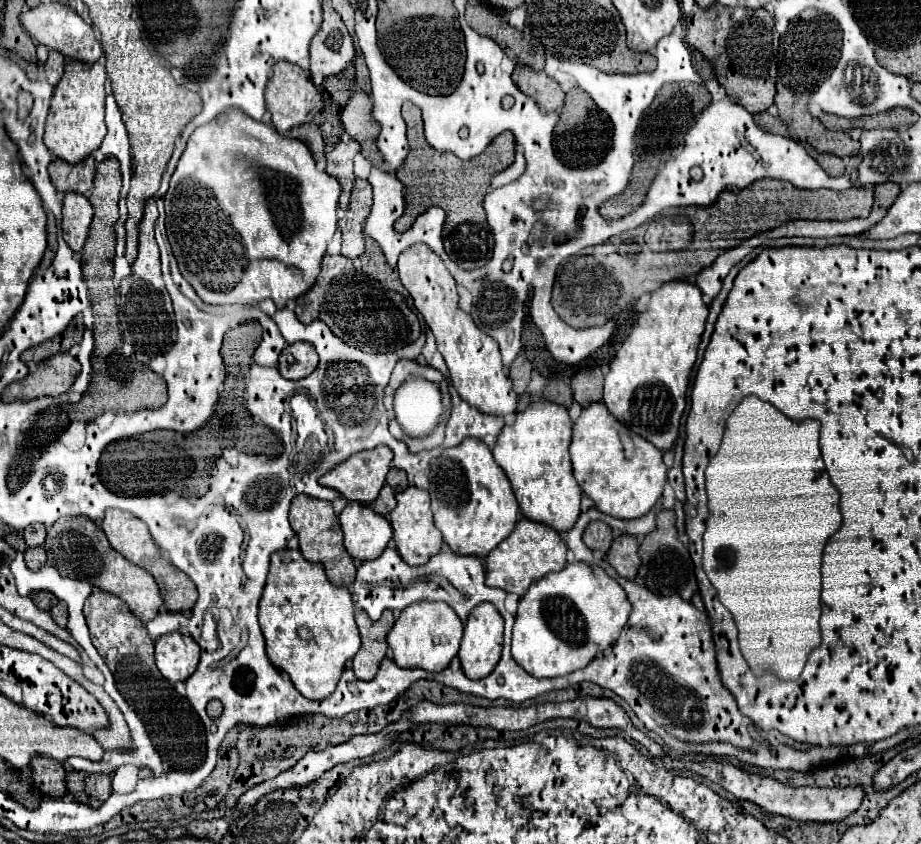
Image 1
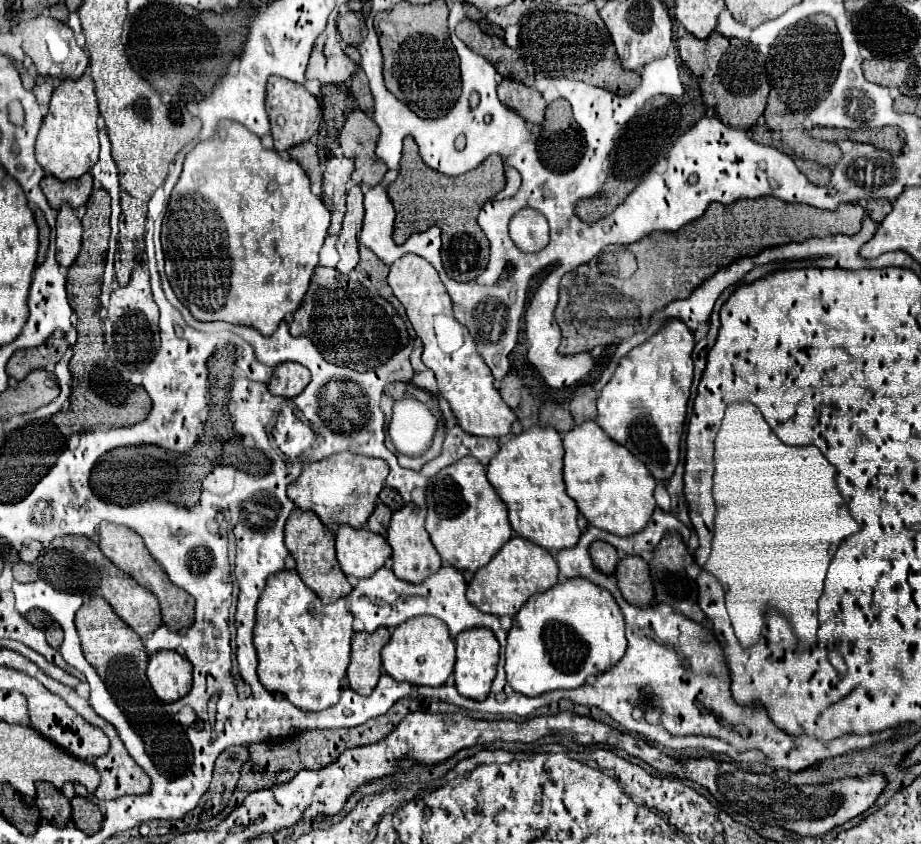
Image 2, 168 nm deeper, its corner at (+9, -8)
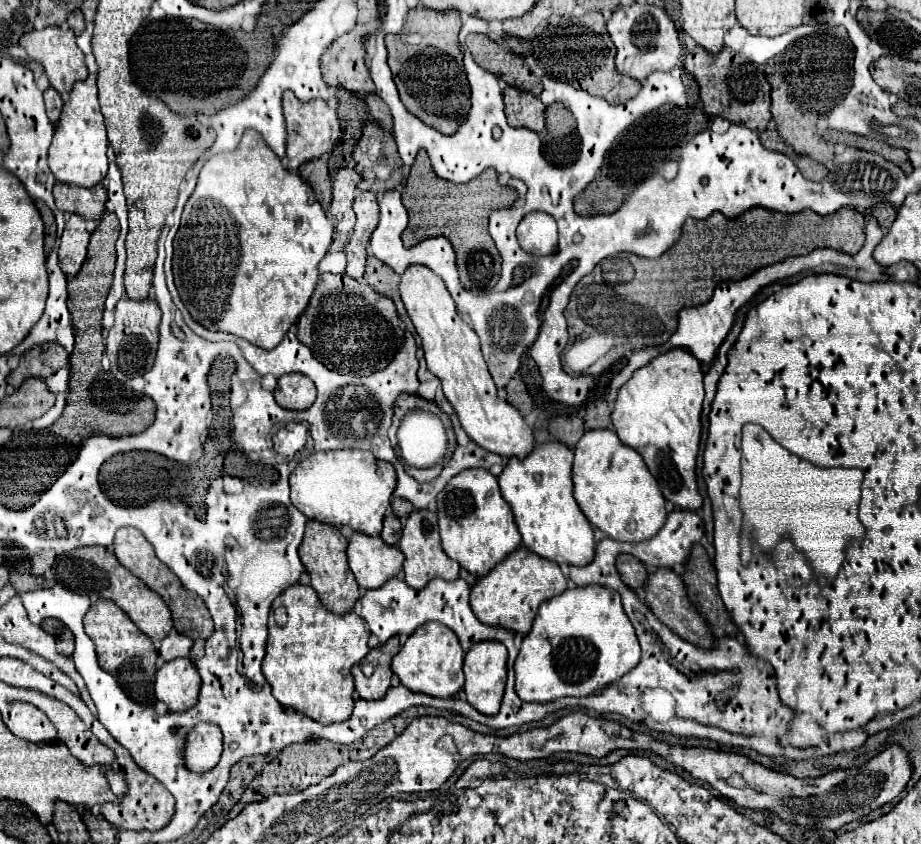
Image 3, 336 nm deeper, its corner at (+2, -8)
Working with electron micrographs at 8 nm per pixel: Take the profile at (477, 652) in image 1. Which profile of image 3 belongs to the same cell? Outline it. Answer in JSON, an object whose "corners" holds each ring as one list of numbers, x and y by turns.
{"corners":[[484,640,484,644,472,644,472,648,466,652,464,694,466,700,482,714,496,714,500,708,504,686,506,686,506,658,508,652,504,644,500,644,498,640]]}

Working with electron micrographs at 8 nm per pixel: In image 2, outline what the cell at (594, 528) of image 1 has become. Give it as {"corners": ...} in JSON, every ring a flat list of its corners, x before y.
{"corners":[[593,542,591,544,591,558,593,564,603,572,603,574,615,574,615,566,619,564,619,552,607,544,607,542]]}

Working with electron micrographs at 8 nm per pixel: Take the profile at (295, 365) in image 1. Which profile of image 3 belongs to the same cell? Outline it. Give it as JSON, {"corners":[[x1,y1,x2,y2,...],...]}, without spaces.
{"corners":[[294,372,278,378,274,398,284,408,304,410,304,408,310,408,316,400,316,386,306,376,300,376,298,372]]}

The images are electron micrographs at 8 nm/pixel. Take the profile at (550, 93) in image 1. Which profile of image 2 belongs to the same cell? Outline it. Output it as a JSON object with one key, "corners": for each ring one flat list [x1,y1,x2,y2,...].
{"corners":[[503,78,499,88,497,88,497,94,499,94,499,100,507,108,515,110,523,120,527,120,531,124,541,124,543,122,543,114,545,114,547,104,535,88,529,88,521,82]]}

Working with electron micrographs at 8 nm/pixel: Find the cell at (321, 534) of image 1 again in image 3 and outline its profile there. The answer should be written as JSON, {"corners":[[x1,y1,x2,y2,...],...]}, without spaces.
{"corners":[[308,520,304,540,300,544,300,560,310,574,310,580,312,580,310,586,316,590,320,602,330,612,336,612,336,614,350,612,354,602,360,598,360,586,356,584,354,574,346,562,346,546,348,546,348,540,340,534,336,526,322,524,318,520]]}

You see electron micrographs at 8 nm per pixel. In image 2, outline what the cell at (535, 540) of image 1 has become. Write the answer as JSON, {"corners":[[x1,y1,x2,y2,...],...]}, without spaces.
{"corners":[[515,536,493,556,487,566,475,572,467,588,467,600,481,612,513,618,533,594,553,588,557,584,557,574,557,562,551,554,541,550,537,544]]}

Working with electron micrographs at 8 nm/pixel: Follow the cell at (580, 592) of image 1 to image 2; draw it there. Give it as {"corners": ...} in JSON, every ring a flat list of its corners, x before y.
{"corners":[[571,578,541,596,531,596,529,604,525,604,525,608,521,608,521,612,513,618,513,628,509,630,505,648,507,682,523,696,541,696,557,688,579,688,589,676,611,670,623,658,625,650,625,620,613,594,585,578]]}

